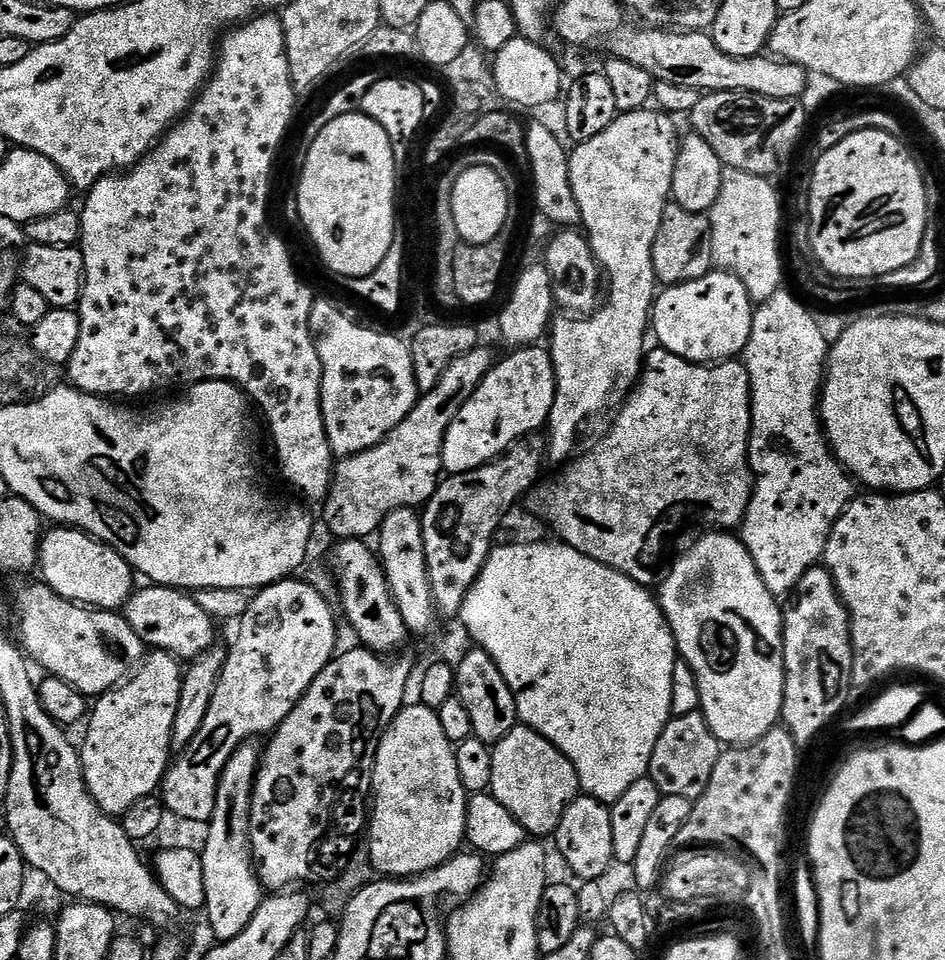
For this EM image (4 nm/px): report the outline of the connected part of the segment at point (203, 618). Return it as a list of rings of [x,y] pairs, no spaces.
[[[159,586],[144,587],[148,588],[137,587],[128,597],[122,614],[149,649],[169,652],[181,662],[191,662],[217,643],[216,624],[212,621],[211,611],[198,606],[198,602],[187,591]]]

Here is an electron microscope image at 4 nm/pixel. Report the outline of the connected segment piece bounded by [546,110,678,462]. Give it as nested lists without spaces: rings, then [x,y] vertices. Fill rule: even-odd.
[[[663,110],[621,112],[614,122],[610,122],[610,126],[606,126],[606,130],[602,130],[602,134],[581,140],[571,149],[568,158],[570,186],[574,190],[574,198],[578,198],[580,224],[606,277],[607,287],[609,284],[612,289],[608,292],[608,301],[605,304],[603,301],[591,314],[579,318],[572,314],[560,314],[564,316],[557,315],[550,325],[550,351],[556,375],[556,397],[546,425],[548,456],[551,459],[568,462],[577,455],[576,443],[580,440],[580,431],[607,406],[616,388],[623,384],[631,385],[639,377],[646,363],[644,339],[650,336],[652,305],[658,295],[652,251],[654,238],[658,238],[658,226],[662,226],[664,207],[672,195],[678,147],[675,122]]]

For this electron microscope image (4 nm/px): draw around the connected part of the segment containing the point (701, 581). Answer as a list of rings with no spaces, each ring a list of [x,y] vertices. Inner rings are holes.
[[[708,530],[704,538],[692,540],[689,548],[677,558],[668,572],[668,577],[661,579],[658,584],[658,599],[664,617],[676,639],[676,651],[679,659],[688,663],[694,670],[694,678],[698,678],[700,694],[700,711],[703,712],[710,730],[724,746],[743,746],[758,742],[770,729],[781,723],[784,711],[784,614],[777,597],[766,590],[766,582],[762,582],[762,574],[758,574],[758,566],[754,566],[754,558],[750,558],[750,550],[739,535],[728,530]]]

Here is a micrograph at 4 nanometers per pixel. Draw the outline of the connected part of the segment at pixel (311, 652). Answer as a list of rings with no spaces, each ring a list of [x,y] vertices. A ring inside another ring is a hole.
[[[300,579],[274,582],[259,589],[249,602],[240,620],[240,637],[230,648],[231,664],[222,670],[210,710],[206,710],[206,722],[192,739],[196,746],[202,742],[202,756],[224,754],[226,758],[230,750],[256,738],[252,736],[259,732],[271,733],[284,721],[285,712],[294,710],[301,692],[337,655],[336,616],[328,605],[329,597],[319,592],[315,583]],[[216,744],[226,752],[216,752]]]

